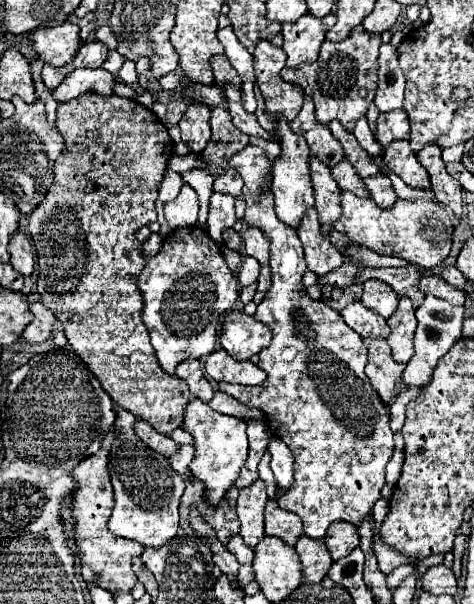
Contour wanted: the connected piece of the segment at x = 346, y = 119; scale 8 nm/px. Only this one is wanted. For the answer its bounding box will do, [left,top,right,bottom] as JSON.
[282,26,380,132]

